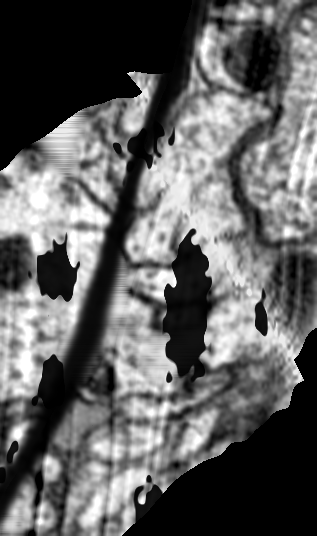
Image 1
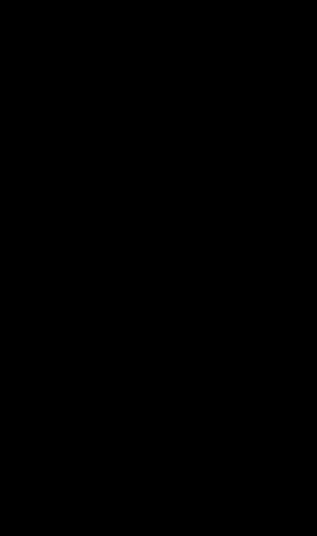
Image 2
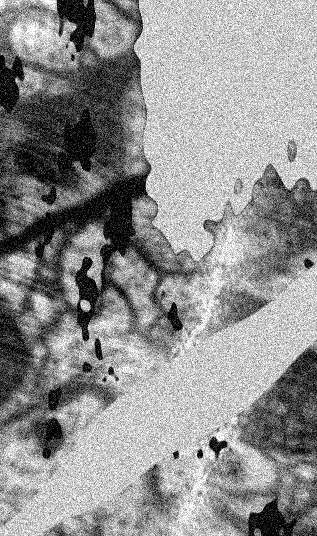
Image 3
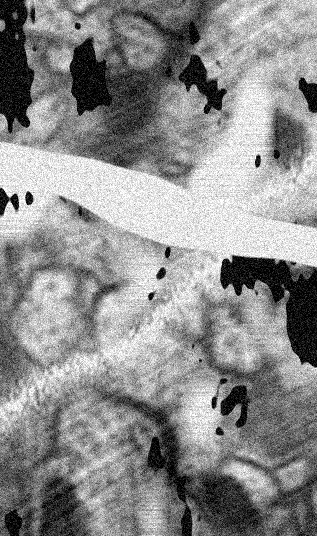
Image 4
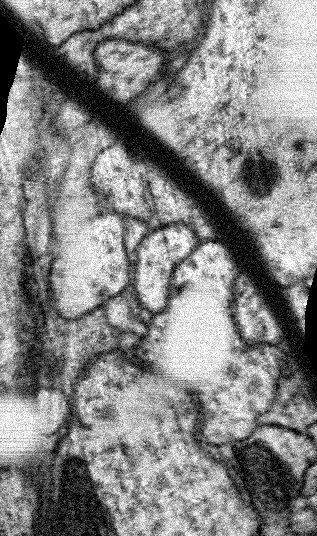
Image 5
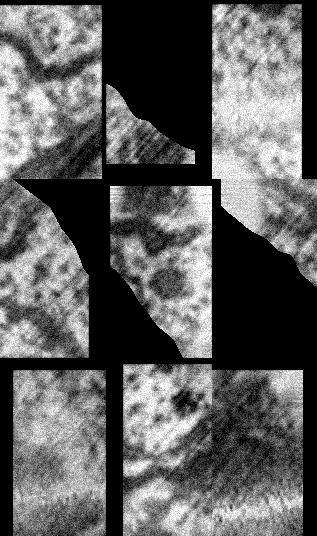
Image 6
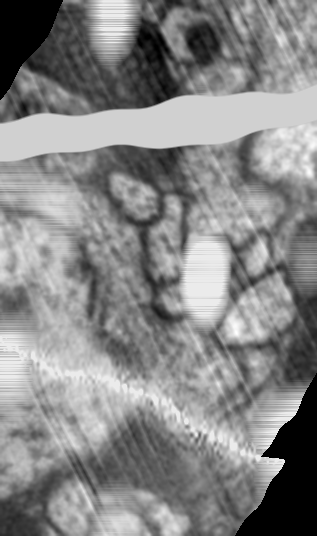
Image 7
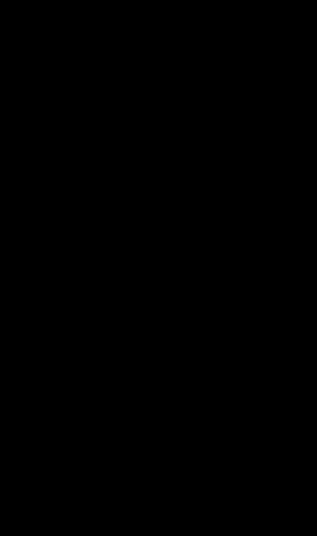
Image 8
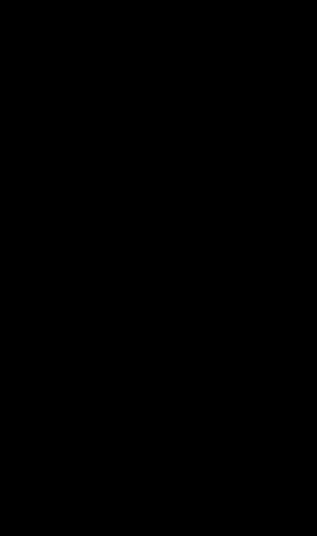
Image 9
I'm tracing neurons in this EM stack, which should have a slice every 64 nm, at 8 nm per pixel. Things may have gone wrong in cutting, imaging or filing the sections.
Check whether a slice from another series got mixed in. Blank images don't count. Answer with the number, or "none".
6

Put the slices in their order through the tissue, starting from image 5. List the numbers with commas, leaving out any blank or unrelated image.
5, 4, 1, 7, 3

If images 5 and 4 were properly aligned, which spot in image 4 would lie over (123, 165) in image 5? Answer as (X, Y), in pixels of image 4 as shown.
(76, 219)

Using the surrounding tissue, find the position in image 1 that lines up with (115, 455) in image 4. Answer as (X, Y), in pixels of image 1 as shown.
(289, 172)

